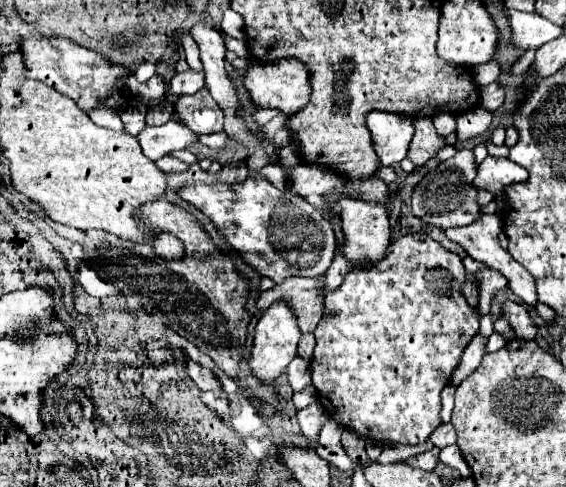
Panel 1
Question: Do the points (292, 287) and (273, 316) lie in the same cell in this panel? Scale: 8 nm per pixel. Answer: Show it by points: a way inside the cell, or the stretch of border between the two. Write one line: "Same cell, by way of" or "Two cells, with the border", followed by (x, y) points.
Two cells, with the border (263, 312), (269, 306), (274, 305), (275, 302), (286, 302), (287, 306), (291, 308), (292, 313), (296, 316), (297, 326), (302, 333)

